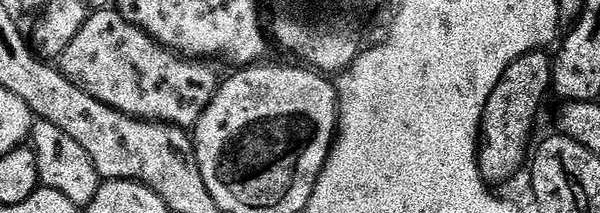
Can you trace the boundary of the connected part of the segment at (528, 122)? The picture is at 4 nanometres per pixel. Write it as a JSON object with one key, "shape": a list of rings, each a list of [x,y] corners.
{"shape":[[[537,49],[517,57],[510,69],[502,73],[502,81],[498,81],[494,93],[490,93],[490,101],[486,101],[486,109],[480,119],[478,162],[480,174],[489,184],[495,185],[510,178],[523,163],[525,166],[529,158],[528,142],[536,127],[536,114],[548,91],[550,95],[554,87],[554,63],[550,55],[548,59],[548,53],[547,50]]]}

